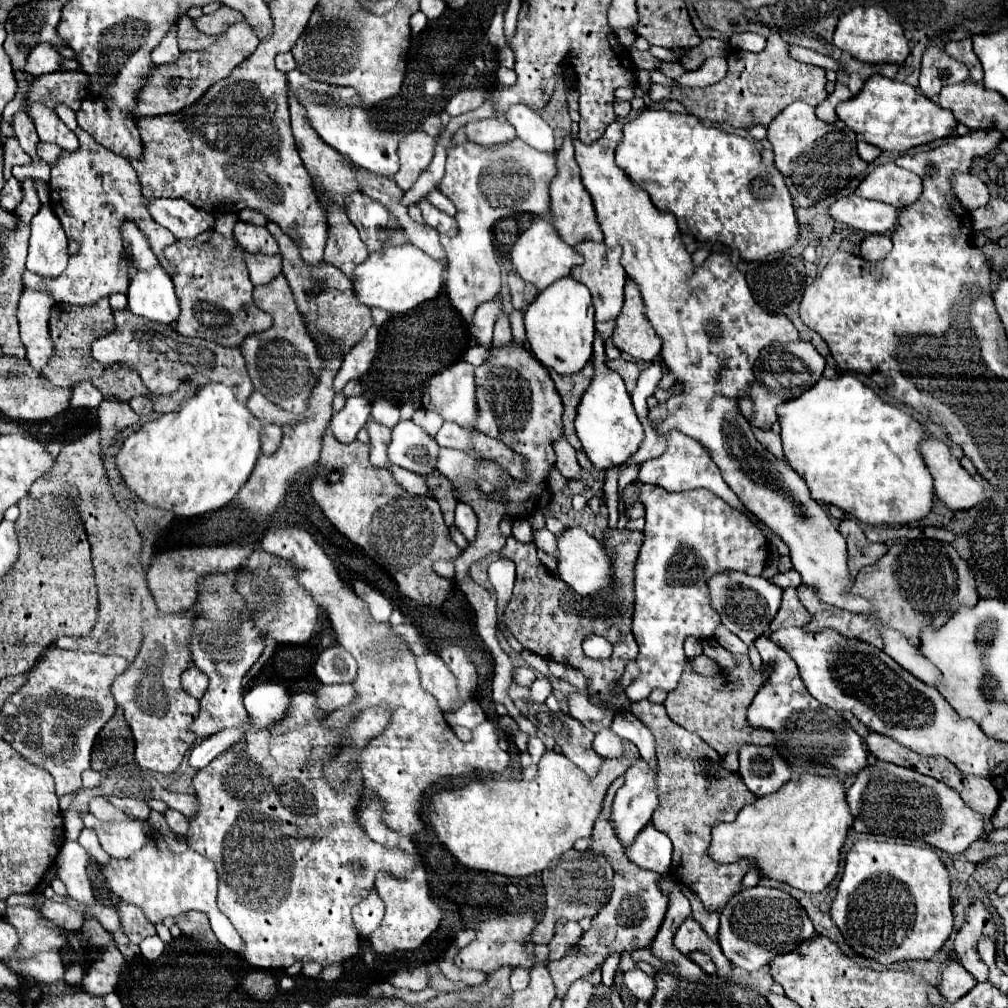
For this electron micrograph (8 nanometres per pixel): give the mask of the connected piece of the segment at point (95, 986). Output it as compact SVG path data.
M114 941L107 946L102 959L96 960L92 969L82 979L82 989L90 995L106 995L114 991L118 975L126 963Z

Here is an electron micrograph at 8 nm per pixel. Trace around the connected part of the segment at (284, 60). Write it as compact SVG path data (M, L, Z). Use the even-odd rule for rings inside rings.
M290 52L278 54L275 58L275 65L280 71L284 71L284 73L296 69L296 61L294 61L294 57L292 57Z

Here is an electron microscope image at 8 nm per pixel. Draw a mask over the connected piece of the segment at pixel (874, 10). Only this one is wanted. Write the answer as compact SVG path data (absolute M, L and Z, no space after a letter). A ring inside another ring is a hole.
M854 7L848 11L834 31L834 45L848 51L854 59L864 63L898 63L902 65L910 55L908 39L904 37L902 25L892 19L882 7Z

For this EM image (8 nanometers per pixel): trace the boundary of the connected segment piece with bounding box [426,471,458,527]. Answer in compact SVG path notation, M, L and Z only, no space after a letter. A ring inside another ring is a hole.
M436 471L436 473L432 473L432 475L426 477L426 483L428 483L428 489L432 491L432 497L438 501L438 505L442 509L444 523L448 527L452 527L452 523L454 523L454 507L456 507L458 499L452 495L450 481Z

